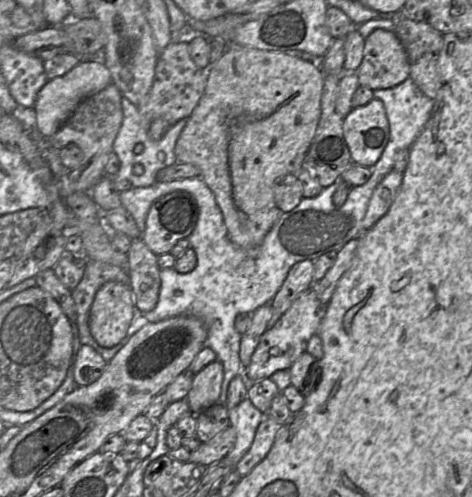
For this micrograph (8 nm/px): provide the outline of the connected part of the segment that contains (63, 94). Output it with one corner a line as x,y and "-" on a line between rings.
83,60
60,77
48,79
37,94
33,109
36,115
37,129
44,138
49,138
69,118
79,103
105,89
111,83
111,74
98,60

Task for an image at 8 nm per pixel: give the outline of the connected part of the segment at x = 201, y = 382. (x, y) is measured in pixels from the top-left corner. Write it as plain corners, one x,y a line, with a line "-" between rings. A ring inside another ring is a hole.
215,360
194,375
192,387
187,395
191,413
199,412
219,402
223,381
223,364

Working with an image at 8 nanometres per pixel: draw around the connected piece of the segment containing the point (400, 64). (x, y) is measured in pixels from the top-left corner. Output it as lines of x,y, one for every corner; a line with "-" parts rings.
376,29
364,42
362,62
357,69
359,84
372,90
392,88
409,77
409,61
405,49
394,31

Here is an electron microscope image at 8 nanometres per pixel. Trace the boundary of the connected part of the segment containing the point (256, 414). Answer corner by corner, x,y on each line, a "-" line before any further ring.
246,397
237,406
228,410
228,415
229,423
236,431
236,441
226,458
228,465
236,466
249,450
265,414

